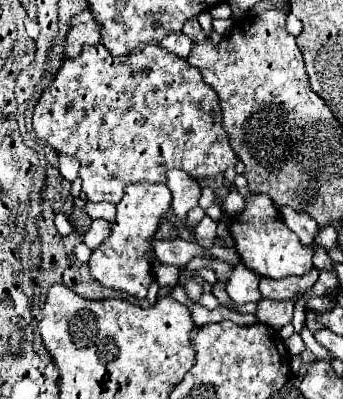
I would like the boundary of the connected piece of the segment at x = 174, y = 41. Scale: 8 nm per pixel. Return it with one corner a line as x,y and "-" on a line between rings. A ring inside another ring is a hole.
168,33
162,41
160,47
164,47
168,53
172,51
174,55
178,55
180,59
186,59
192,51
192,39
184,33

